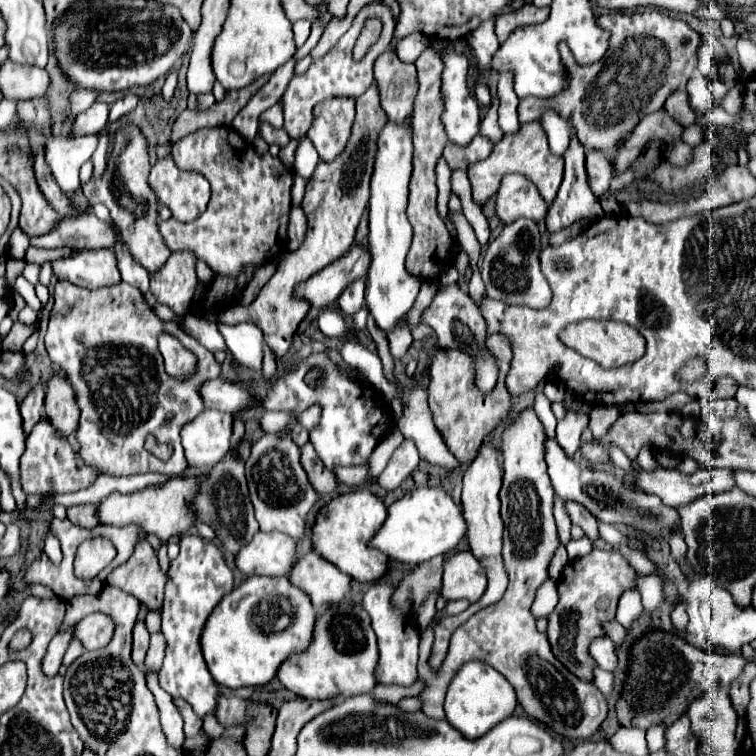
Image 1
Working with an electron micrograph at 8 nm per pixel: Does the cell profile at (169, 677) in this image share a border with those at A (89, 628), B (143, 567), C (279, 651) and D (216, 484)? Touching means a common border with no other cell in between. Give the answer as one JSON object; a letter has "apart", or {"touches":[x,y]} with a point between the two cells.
{"A":"apart","B":{"touches":[163,591]},"C":{"touches":[200,641]},"D":{"touches":[221,547]}}

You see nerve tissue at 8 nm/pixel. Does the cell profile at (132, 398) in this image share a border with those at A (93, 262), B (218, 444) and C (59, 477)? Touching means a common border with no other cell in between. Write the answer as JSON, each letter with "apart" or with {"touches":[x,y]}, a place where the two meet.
{"A":{"touches":[87,287]},"B":{"touches":[184,452]},"C":{"touches":[85,463]}}

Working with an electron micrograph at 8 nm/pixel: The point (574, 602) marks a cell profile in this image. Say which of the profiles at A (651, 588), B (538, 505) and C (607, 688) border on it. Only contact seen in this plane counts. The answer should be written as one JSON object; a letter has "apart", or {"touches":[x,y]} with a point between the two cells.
{"A":{"touches":[637,581]},"B":{"touches":[562,663]},"C":{"touches":[593,674]}}

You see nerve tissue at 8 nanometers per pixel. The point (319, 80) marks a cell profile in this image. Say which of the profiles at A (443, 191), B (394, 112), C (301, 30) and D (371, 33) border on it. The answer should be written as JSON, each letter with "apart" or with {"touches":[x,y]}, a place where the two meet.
{"A":"apart","B":{"touches":[376,58]},"C":"apart","D":{"touches":[360,34]}}

